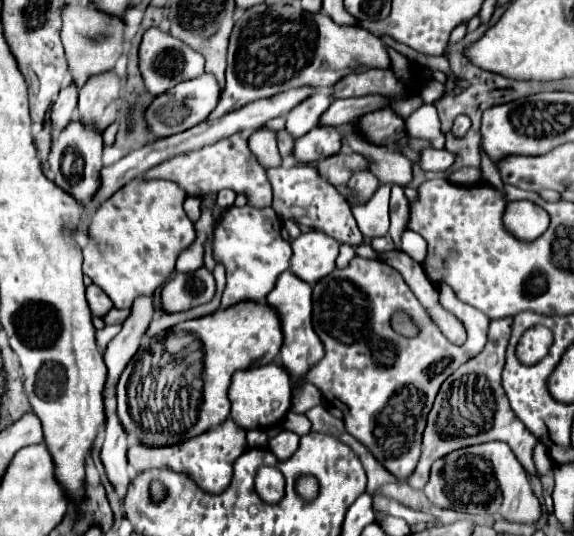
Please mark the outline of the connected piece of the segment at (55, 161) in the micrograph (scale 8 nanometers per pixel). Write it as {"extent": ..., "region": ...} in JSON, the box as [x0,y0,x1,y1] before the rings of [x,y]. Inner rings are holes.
{"extent":[48,117,104,201],"region":[[[74,117],[66,129],[54,139],[48,155],[50,167],[60,167],[56,173],[56,183],[74,195],[78,201],[88,201],[94,197],[96,189],[100,187],[100,169],[102,169],[102,149],[104,149],[104,139],[102,131],[94,131],[94,127],[82,127],[78,123],[78,117]]]}

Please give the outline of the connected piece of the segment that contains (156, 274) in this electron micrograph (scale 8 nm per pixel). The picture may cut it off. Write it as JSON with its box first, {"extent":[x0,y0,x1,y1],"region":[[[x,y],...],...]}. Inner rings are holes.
{"extent":[82,179,196,309],"region":[[[134,179],[122,191],[116,191],[110,199],[106,199],[90,219],[88,225],[88,241],[82,249],[84,265],[82,271],[88,275],[114,303],[118,309],[130,309],[134,299],[142,295],[154,295],[154,291],[174,273],[176,259],[182,251],[186,251],[196,241],[194,223],[184,213],[182,205],[186,199],[186,191],[166,179]]]}

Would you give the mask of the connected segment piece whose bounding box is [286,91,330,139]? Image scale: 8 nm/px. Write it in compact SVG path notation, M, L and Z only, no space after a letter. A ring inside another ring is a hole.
M314 91L310 99L298 103L294 111L286 113L286 129L290 131L290 135L296 139L308 133L310 129L314 129L318 125L318 117L326 111L328 105L330 105L330 97L324 95L322 91Z

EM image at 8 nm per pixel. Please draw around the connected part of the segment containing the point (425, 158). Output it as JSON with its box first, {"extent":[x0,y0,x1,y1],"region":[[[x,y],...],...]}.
{"extent":[420,147,456,171],"region":[[[426,147],[420,153],[420,165],[426,171],[446,171],[454,165],[456,155],[446,151],[446,149],[434,149],[434,147]]]}

